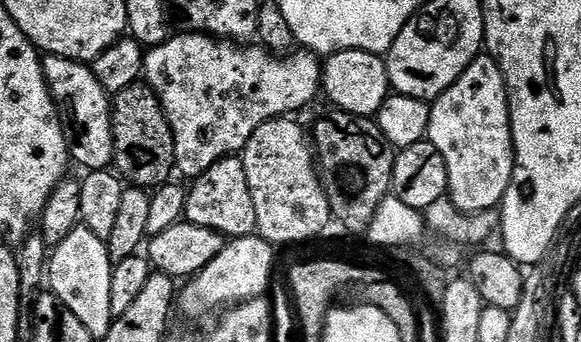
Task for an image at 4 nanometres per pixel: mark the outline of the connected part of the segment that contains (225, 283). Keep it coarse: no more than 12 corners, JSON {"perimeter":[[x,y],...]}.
{"perimeter":[[229,239],[179,289],[178,312],[200,320],[258,300],[273,245]]}

